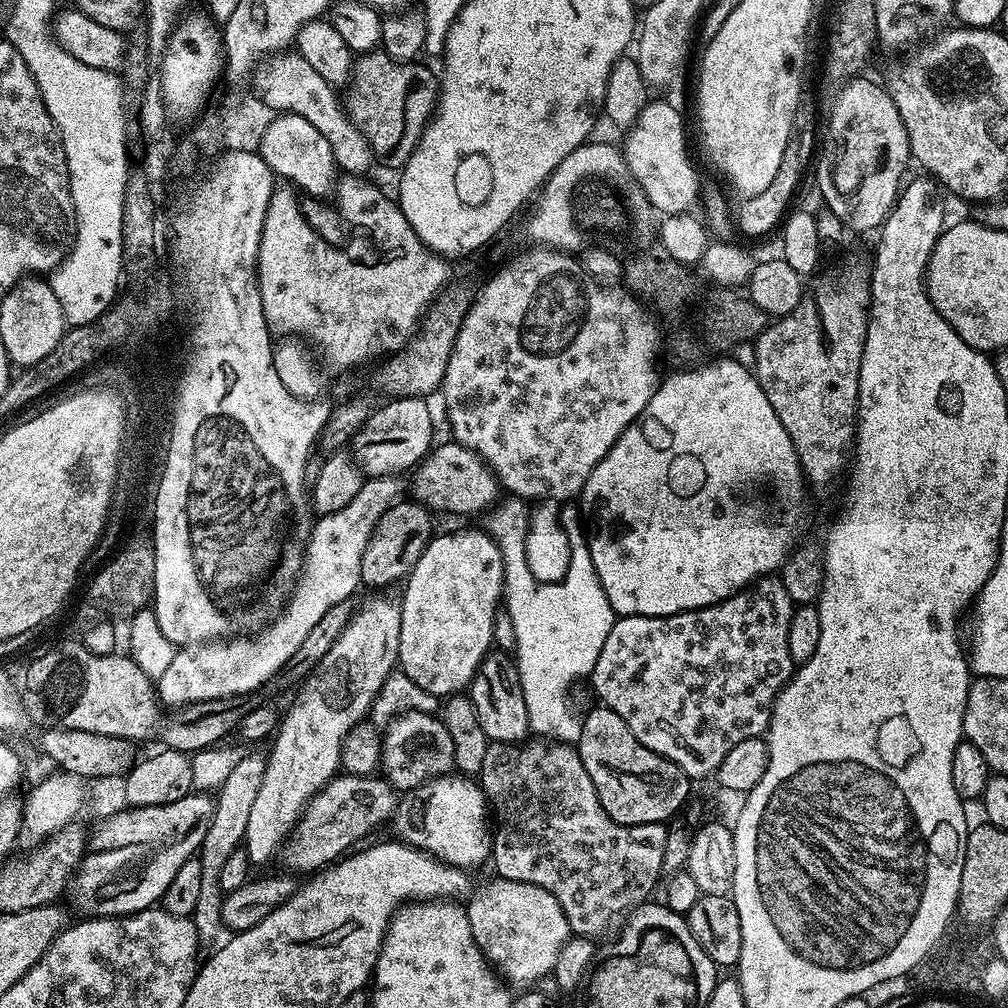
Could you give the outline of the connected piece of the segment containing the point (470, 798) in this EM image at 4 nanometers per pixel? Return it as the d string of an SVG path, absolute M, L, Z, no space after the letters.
M449 774L413 788L403 801L394 824L400 827L399 839L414 848L436 856L444 864L471 869L491 855L488 803L479 785L463 774Z

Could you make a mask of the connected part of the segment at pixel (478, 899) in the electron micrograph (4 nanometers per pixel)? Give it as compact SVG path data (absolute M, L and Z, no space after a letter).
M492 878L492 881L476 897L474 896L466 904L470 918L470 930L474 934L474 942L478 942L482 954L497 973L505 981L517 980L518 983L524 984L520 986L532 986L535 985L532 984L535 980L540 980L543 976L551 977L556 970L558 954L570 935L566 914L562 906L558 906L558 898L542 890L542 886L499 878Z

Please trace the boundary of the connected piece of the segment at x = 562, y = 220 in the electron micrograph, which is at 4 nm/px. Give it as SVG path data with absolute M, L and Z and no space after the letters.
M585 142L578 145L553 172L548 175L548 181L540 189L531 205L532 217L528 220L528 232L541 245L557 252L579 254L589 248L598 248L625 254L636 254L647 249L648 244L658 236L658 213L652 207L650 198L638 186L630 166L624 161L624 153L612 144L592 144Z

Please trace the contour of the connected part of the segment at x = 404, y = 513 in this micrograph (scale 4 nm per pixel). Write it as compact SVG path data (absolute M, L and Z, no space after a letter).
M410 498L395 502L380 516L362 556L360 581L365 587L380 588L407 577L434 534L431 516L426 505Z

